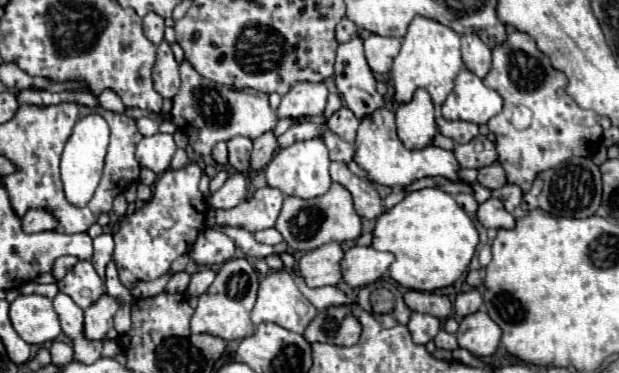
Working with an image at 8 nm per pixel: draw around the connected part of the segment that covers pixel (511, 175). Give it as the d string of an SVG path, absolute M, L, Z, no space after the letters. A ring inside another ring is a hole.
M510 32L506 42L492 50L492 70L484 78L484 84L504 100L502 112L488 120L488 128L496 136L498 162L506 170L508 182L520 186L522 192L530 190L536 174L572 156L590 156L594 152L602 136L598 114L580 108L564 92L564 74L552 68L548 56L536 48L536 42L528 34ZM520 106L528 108L528 112L520 112Z

